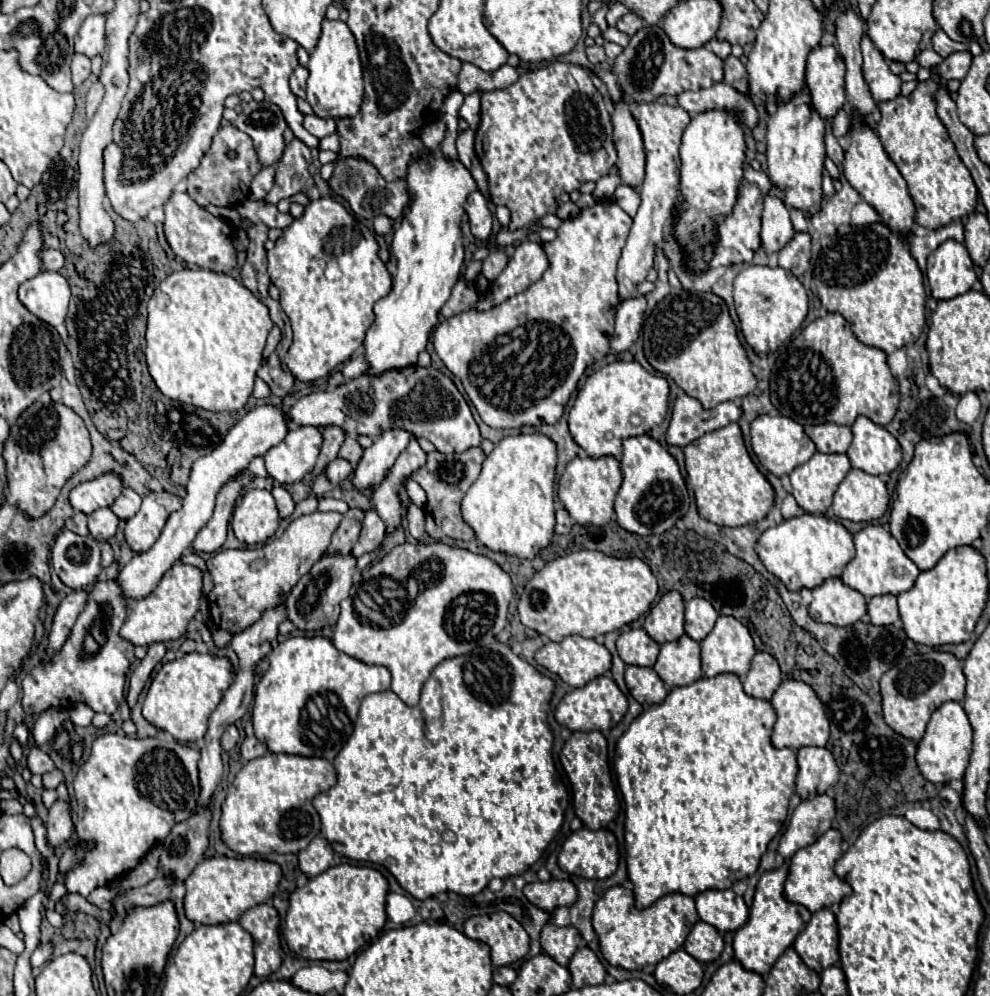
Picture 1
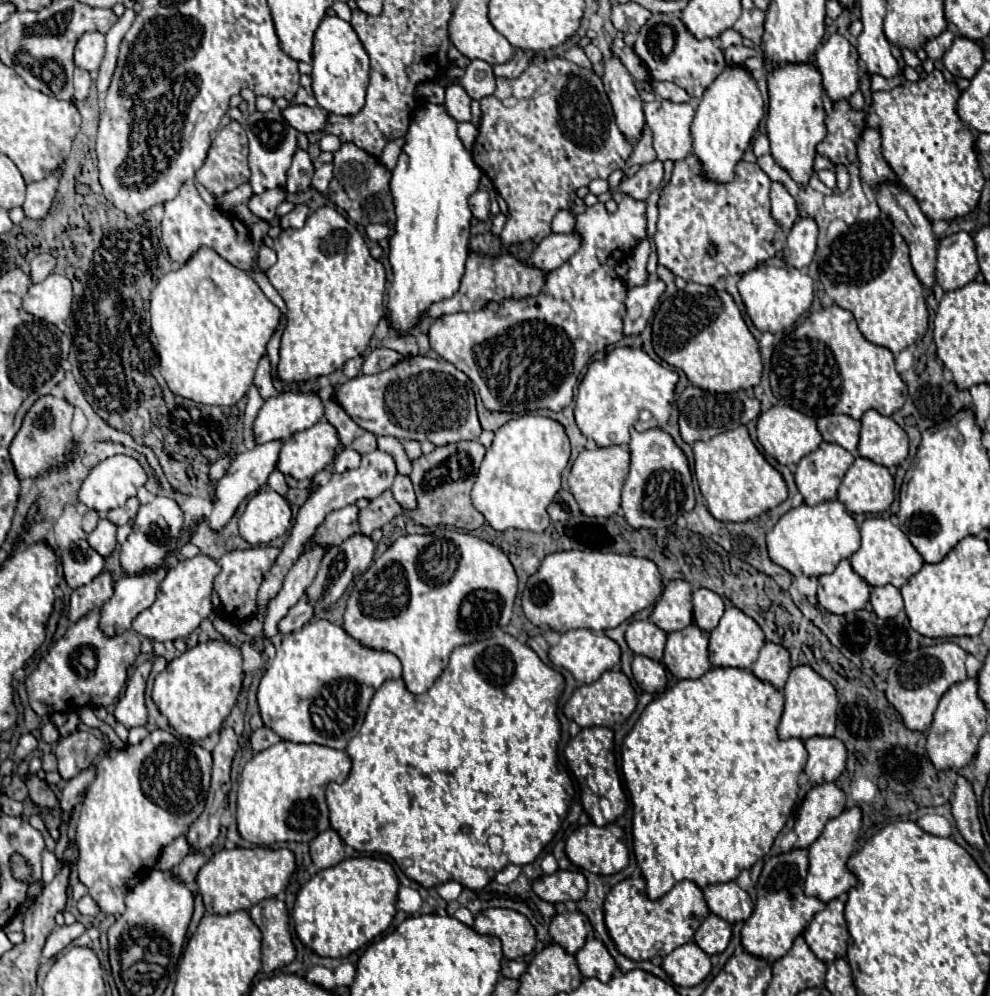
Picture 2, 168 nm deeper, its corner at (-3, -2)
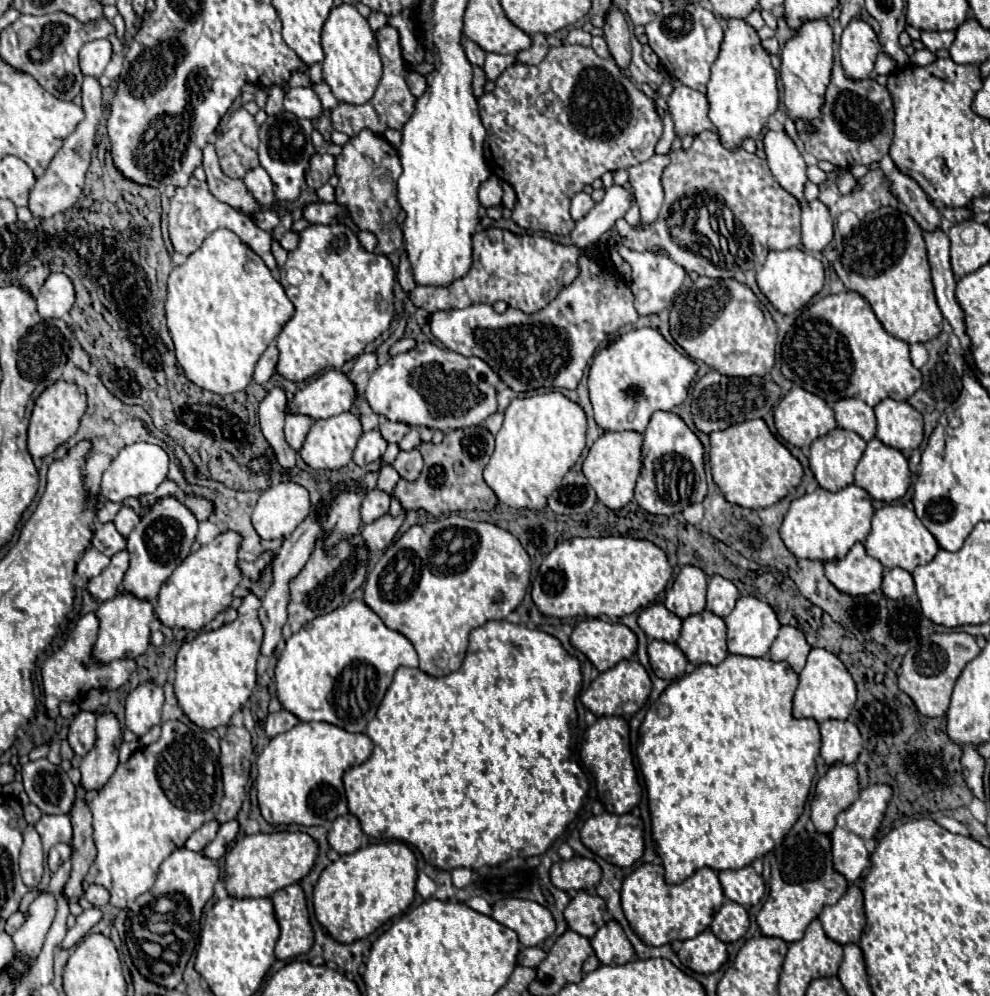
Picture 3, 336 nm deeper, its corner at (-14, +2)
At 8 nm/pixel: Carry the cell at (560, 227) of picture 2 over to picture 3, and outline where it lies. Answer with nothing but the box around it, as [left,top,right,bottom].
[571,192,595,220]

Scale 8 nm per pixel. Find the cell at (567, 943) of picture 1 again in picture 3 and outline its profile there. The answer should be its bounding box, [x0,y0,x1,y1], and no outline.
[563,890,605,938]

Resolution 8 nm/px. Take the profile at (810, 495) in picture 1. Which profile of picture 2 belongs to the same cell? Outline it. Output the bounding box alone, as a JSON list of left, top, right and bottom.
[796,442,854,506]

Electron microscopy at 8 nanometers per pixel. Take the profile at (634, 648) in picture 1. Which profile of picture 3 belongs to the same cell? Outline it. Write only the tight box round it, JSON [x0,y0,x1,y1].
[639,604,681,642]

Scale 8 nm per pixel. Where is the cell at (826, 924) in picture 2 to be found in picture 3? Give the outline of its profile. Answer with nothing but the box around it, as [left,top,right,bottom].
[819,886,865,942]

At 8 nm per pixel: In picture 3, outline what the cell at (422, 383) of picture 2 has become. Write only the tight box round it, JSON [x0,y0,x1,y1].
[365,342,497,432]

